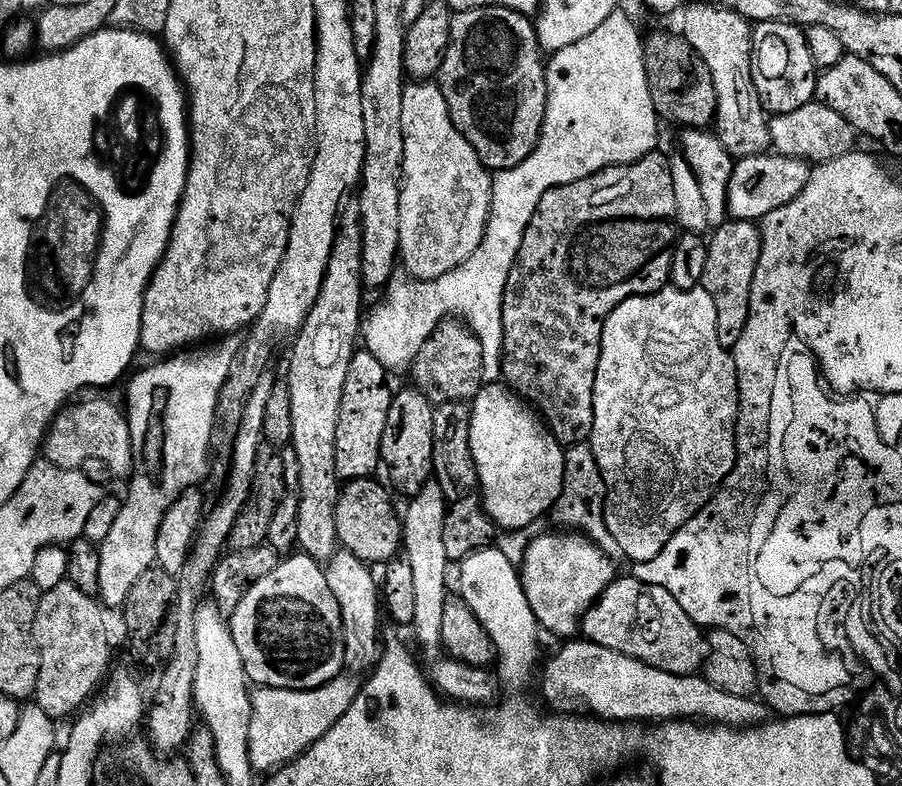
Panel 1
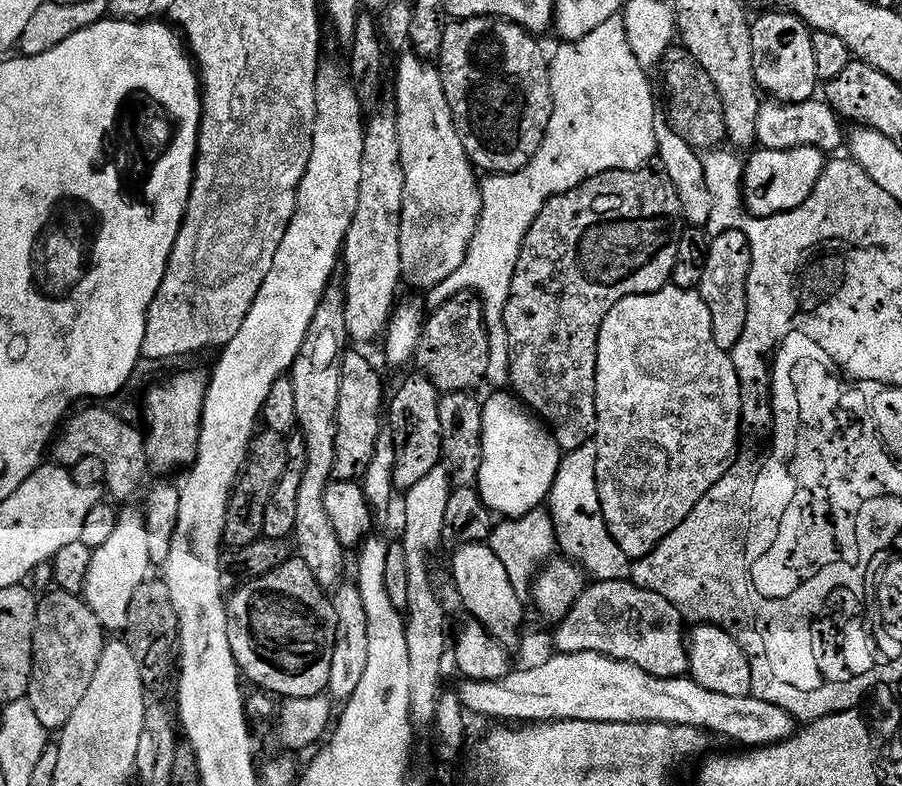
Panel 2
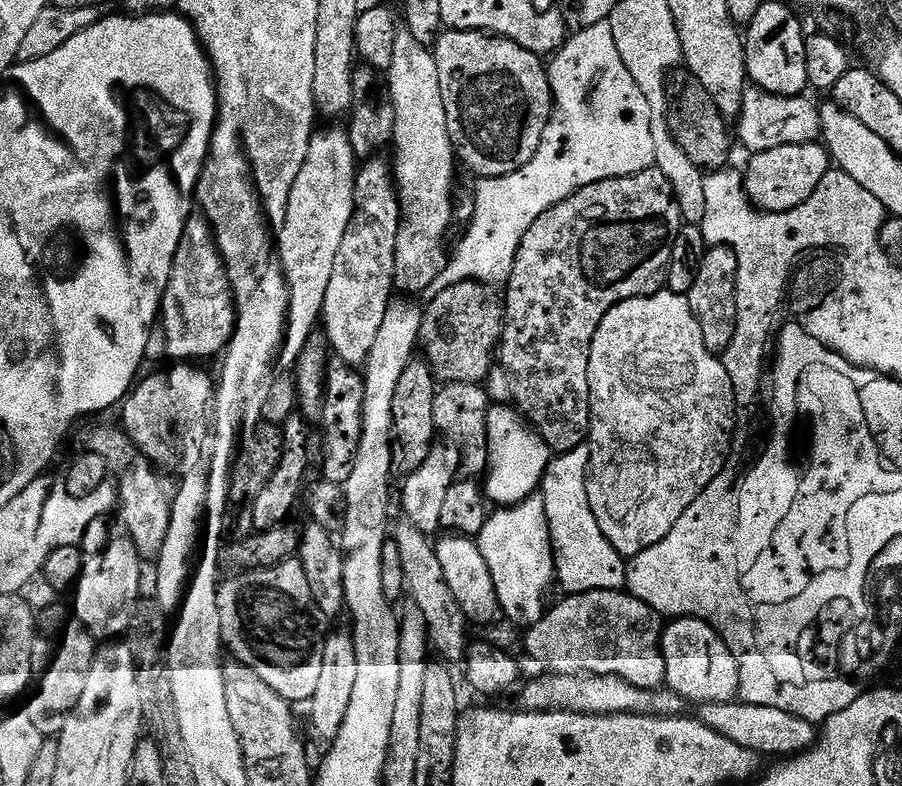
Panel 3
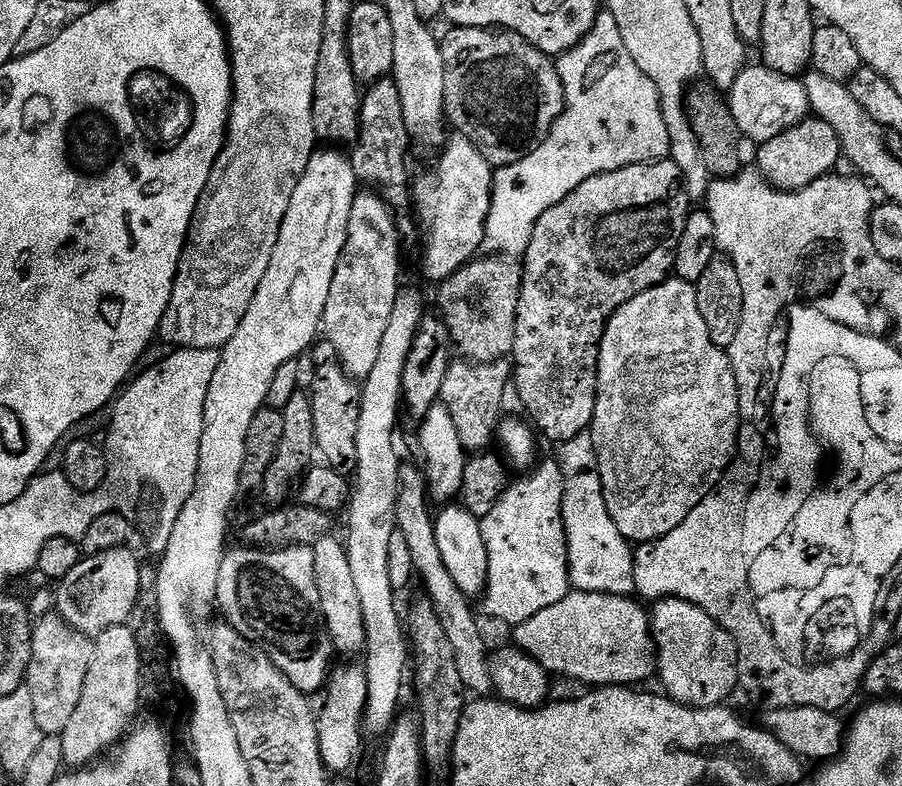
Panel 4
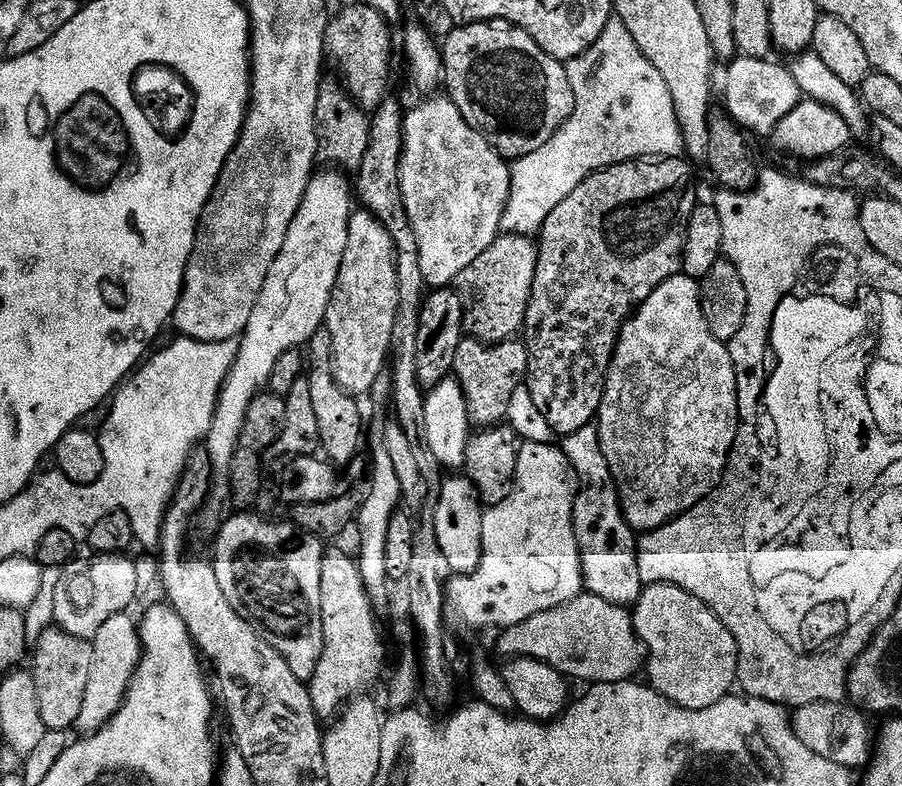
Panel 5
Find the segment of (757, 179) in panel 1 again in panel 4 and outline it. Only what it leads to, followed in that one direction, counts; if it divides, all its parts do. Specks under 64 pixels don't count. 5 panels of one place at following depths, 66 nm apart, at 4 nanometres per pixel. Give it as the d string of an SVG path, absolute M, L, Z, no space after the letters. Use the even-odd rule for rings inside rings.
M809 118L788 128L778 138L770 138L770 142L759 145L755 163L769 184L782 192L797 192L823 176L829 175L836 163L841 163L842 153L840 139L834 134L834 126L819 118Z

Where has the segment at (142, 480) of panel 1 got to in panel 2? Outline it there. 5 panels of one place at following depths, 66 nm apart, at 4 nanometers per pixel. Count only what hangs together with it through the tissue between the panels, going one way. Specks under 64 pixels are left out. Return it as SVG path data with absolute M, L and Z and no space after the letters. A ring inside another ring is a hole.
M180 372L165 384L152 388L144 400L144 424L142 423L142 452L160 472L172 472L175 468L187 469L196 463L196 451L200 441L200 423L204 413L204 399L208 393L208 380L200 372ZM121 511L116 517L114 534L110 534L108 541L95 548L92 553L90 570L86 574L86 586L82 593L84 603L106 630L127 629L128 611L130 601L134 599L134 590L138 590L143 580L149 579L148 568L152 567L144 512Z

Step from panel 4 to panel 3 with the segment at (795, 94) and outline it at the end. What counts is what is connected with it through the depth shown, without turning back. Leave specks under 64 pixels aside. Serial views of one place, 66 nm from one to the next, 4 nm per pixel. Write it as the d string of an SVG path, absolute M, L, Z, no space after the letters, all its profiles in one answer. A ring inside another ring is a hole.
M752 86L747 89L743 93L742 101L744 100L744 105L740 108L740 136L738 132L738 140L745 144L746 147L749 148L749 153L755 154L757 152L765 152L766 150L774 150L778 146L782 146L783 144L803 144L807 142L812 142L817 139L816 136L819 132L822 132L822 111L820 112L820 108L818 105L815 104L812 100L807 100L807 95L799 94L796 96L781 96L777 95L775 92L768 92L765 91L764 88L760 86Z

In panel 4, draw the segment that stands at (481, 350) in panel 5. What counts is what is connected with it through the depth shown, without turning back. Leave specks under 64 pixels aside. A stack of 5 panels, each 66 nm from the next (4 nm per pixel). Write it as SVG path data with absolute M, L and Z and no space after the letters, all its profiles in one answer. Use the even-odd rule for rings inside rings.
M453 359L446 370L446 382L442 382L440 400L450 410L454 426L458 426L458 438L462 438L465 449L484 450L491 440L495 441L502 419L502 396L514 376L514 368L507 359L489 364L478 364L474 360Z

